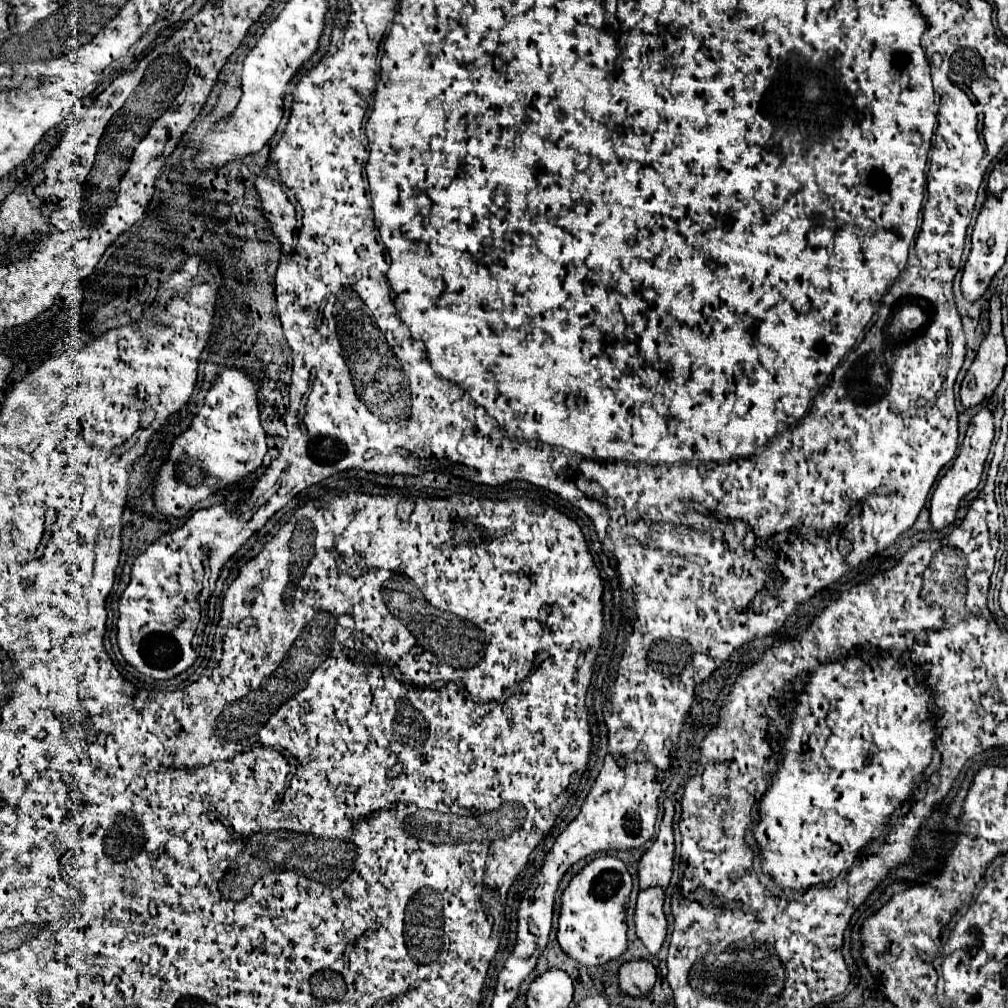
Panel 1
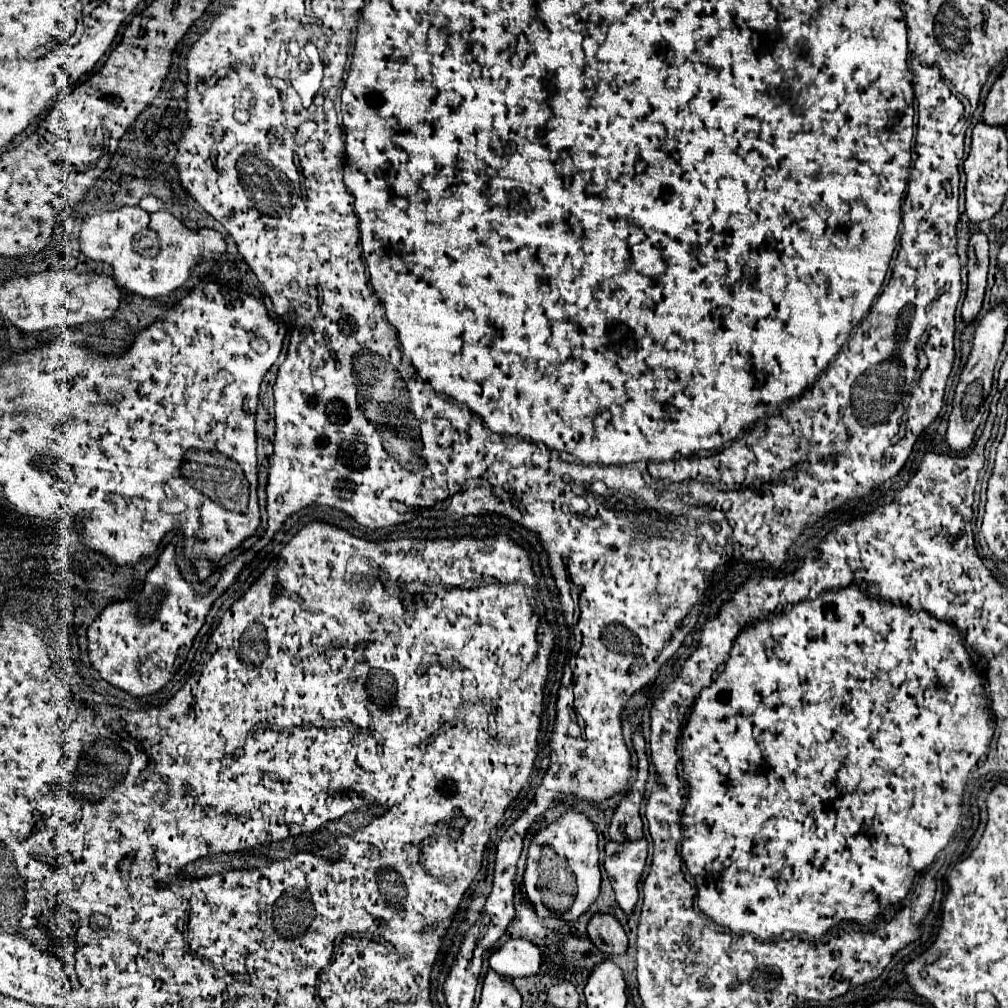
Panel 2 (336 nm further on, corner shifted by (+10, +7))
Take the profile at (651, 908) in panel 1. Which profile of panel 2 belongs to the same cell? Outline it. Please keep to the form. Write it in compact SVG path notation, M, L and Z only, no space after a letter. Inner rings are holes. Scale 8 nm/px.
M609 841L605 845L605 871L619 907L631 915L639 897L639 879L647 861L647 841Z

